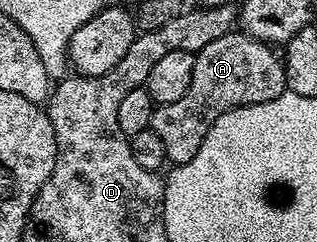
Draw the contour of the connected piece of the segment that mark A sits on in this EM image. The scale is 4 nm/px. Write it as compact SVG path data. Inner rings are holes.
M240 29L203 45L195 53L195 69L191 72L191 85L179 101L154 106L152 131L159 133L163 149L167 149L170 164L186 163L199 153L211 125L223 113L252 103L275 101L286 91L285 64L268 43L260 43Z

